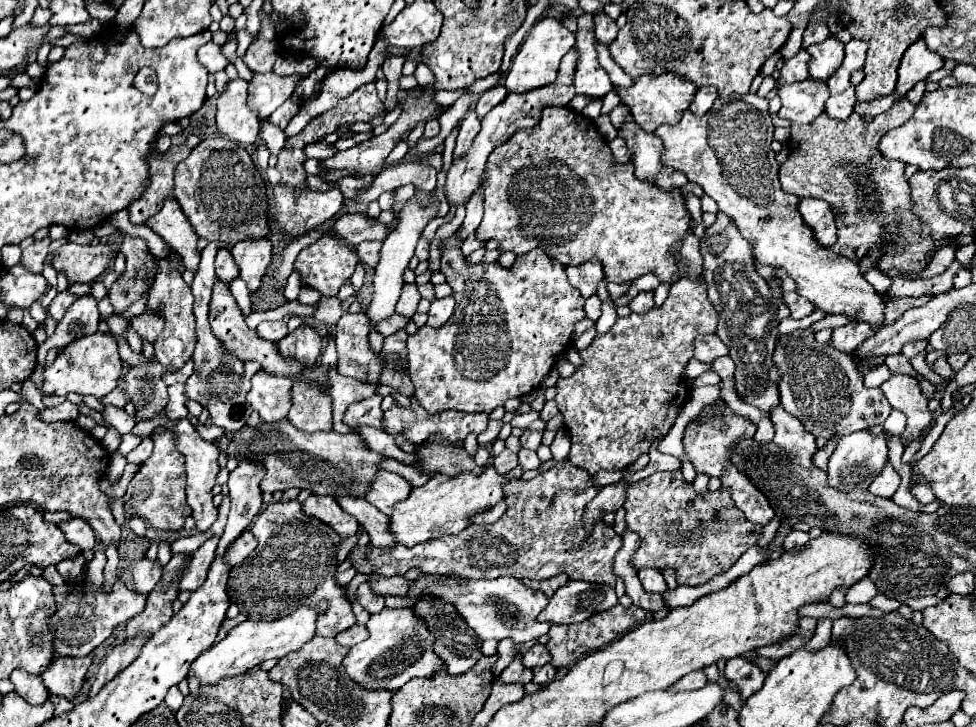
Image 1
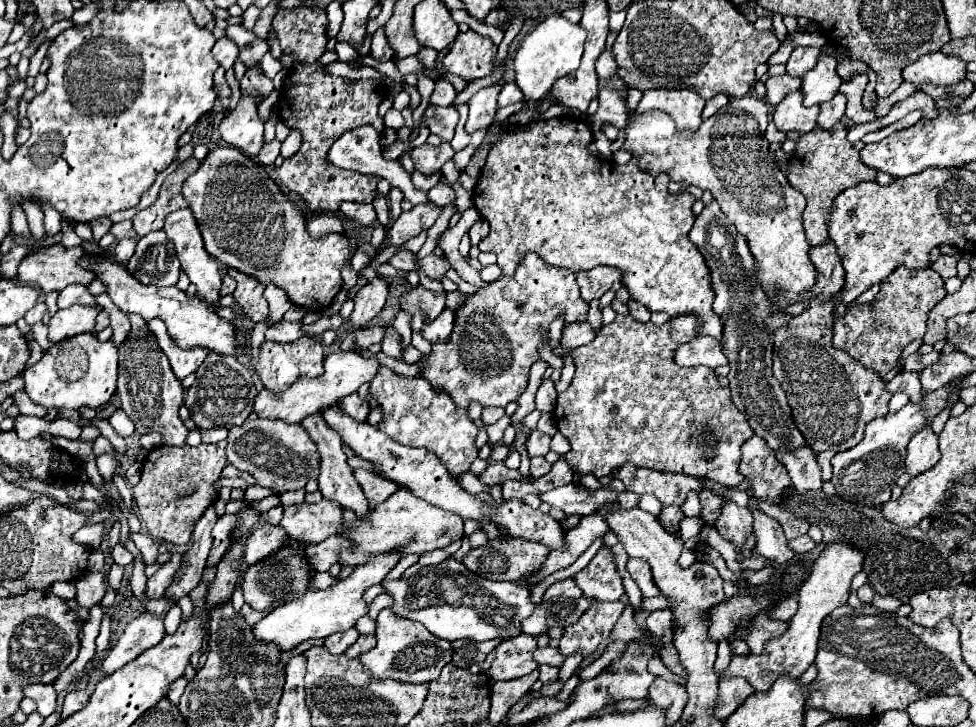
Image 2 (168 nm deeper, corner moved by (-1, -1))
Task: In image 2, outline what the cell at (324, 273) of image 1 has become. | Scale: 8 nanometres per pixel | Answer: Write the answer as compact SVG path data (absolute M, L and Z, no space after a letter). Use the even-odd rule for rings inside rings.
M217 148L209 152L201 168L187 178L183 186L183 196L189 202L189 208L193 210L197 222L207 222L199 224L199 230L205 240L205 250L215 260L259 280L265 286L275 284L283 288L289 300L305 310L323 312L331 306L343 284L339 272L351 254L349 240L345 234L325 234L319 240L311 238L305 226L303 210L279 190L265 168L261 168L235 148Z

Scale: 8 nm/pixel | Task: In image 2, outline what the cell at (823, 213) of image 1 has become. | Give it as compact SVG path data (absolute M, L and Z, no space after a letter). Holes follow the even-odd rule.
M829 240L811 248L809 256L819 272L819 280L815 282L815 288L811 288L813 298L803 300L807 308L773 332L773 374L787 394L793 420L803 432L807 444L817 452L843 452L859 444L865 434L865 426L873 418L881 418L889 412L887 404L891 400L891 392L885 390L885 380L881 376L875 376L875 372L863 368L863 364L831 344L831 312L835 308L835 304L831 304L831 296L843 288L845 278L835 244Z

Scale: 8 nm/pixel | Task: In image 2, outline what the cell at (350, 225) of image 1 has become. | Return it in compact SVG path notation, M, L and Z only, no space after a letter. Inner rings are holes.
M419 204L413 206L413 210L403 212L391 226L391 236L389 236L389 244L391 246L401 246L407 240L419 236L419 232L429 230L435 220L439 218L441 208L435 204Z

